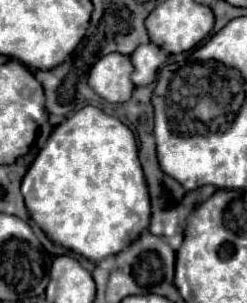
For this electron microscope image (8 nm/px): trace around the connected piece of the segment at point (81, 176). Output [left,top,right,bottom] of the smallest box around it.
[21,106,151,262]

